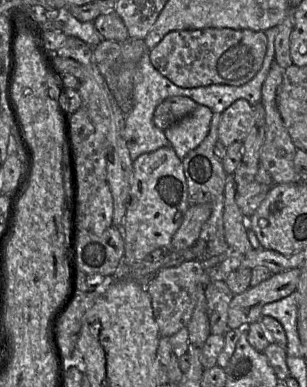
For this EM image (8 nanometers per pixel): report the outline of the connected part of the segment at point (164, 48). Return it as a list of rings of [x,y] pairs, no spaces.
[[[205,28],[169,32],[149,51],[149,57],[160,74],[182,88],[212,84],[241,86],[258,73],[266,49],[267,37],[262,31]]]

